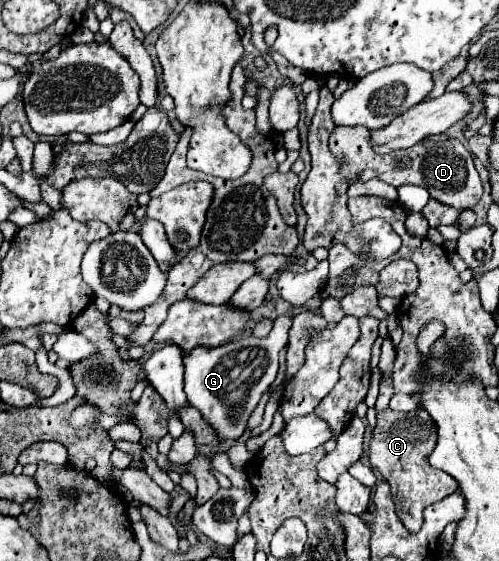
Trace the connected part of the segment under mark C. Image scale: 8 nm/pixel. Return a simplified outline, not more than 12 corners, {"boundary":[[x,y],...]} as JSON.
{"boundary":[[386,409],[368,457],[390,483],[410,533],[426,505],[458,491],[428,457],[438,443],[424,409]]}

